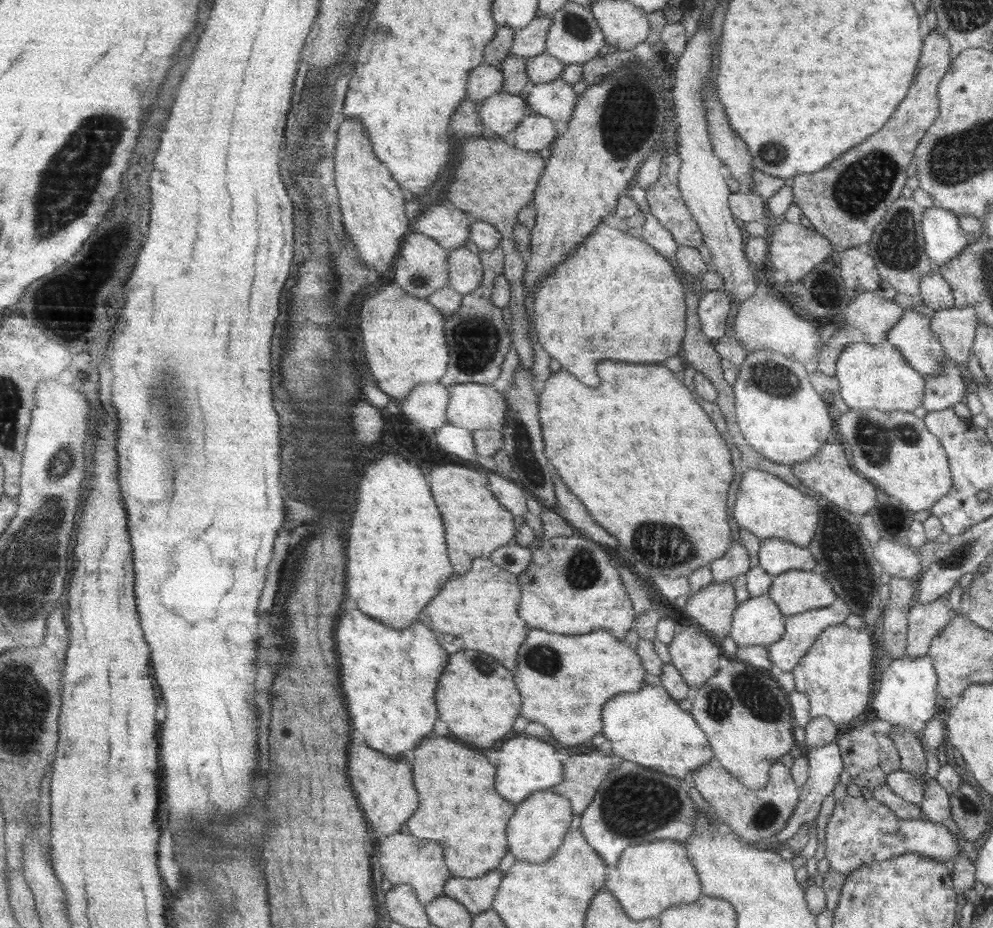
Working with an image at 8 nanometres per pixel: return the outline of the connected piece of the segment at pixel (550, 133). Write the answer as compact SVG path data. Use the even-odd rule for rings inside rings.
M528 115L516 129L515 143L525 151L547 154L558 140L554 120L544 115Z

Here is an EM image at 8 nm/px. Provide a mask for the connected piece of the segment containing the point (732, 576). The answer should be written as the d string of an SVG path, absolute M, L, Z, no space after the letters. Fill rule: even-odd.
M732 541L726 555L711 563L710 569L714 583L734 581L738 576L746 575L751 571L746 547L738 541Z

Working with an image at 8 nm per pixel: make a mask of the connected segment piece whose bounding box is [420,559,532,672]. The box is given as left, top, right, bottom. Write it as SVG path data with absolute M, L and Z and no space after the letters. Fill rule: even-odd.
M477 559L472 571L455 574L420 616L420 621L436 631L440 644L448 652L477 650L495 656L516 672L520 668L520 648L532 629L520 616L523 589L519 576L501 568L492 559Z

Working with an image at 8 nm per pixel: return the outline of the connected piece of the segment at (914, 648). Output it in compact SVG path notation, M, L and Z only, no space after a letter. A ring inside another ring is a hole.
M949 594L930 604L916 603L908 611L906 652L908 657L918 658L929 654L929 646L940 631L948 625L952 609L948 609Z

